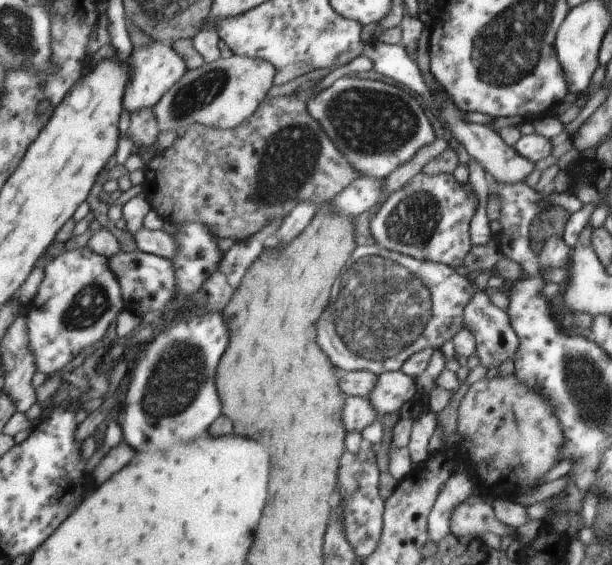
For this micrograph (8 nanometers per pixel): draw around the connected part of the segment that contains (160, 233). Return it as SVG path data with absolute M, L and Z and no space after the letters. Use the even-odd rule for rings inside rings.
M141 226L141 230L131 232L139 251L162 256L171 260L177 256L177 241L173 235L162 229L151 230Z

